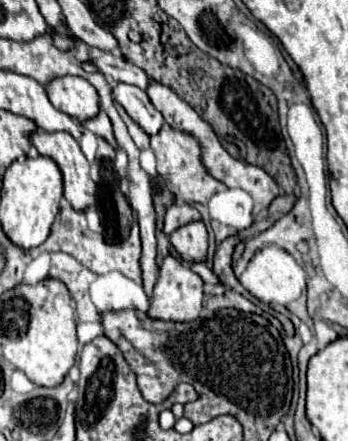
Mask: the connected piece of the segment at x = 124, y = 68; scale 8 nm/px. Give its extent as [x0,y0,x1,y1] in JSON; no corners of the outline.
[91,47,151,89]

